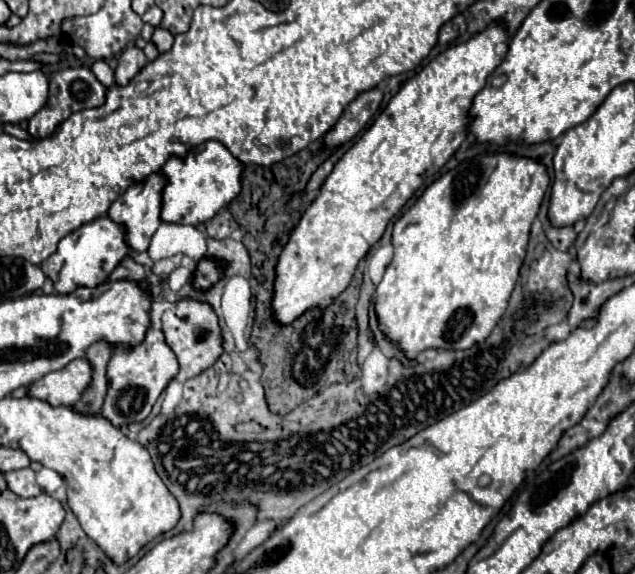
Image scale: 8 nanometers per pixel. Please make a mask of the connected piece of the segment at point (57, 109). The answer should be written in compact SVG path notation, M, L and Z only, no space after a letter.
M66 68L66 70L58 70L50 76L50 90L48 90L48 102L42 110L38 110L30 122L28 122L28 132L34 138L46 138L50 136L56 126L66 120L72 112L84 110L84 108L96 108L100 104L104 104L104 96L106 96L106 88L96 80L96 76L92 74L90 68Z

